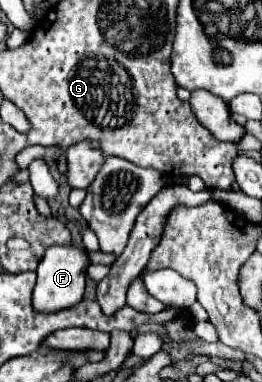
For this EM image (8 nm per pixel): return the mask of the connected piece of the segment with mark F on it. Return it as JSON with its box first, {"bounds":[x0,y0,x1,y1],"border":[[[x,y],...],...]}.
{"bounds":[32,246,88,314],"border":[[[50,246],[44,254],[44,258],[38,264],[38,282],[32,292],[32,306],[40,314],[52,314],[58,310],[72,308],[82,302],[84,296],[84,282],[86,282],[86,268],[88,268],[88,256],[80,248],[74,246]]]}

